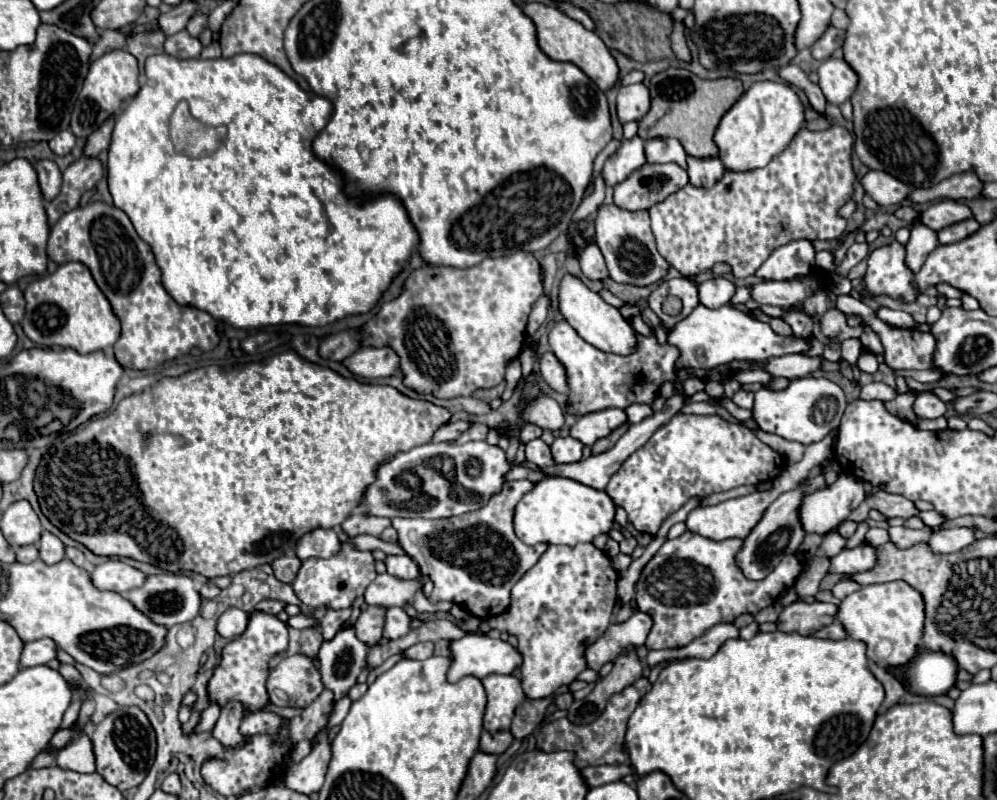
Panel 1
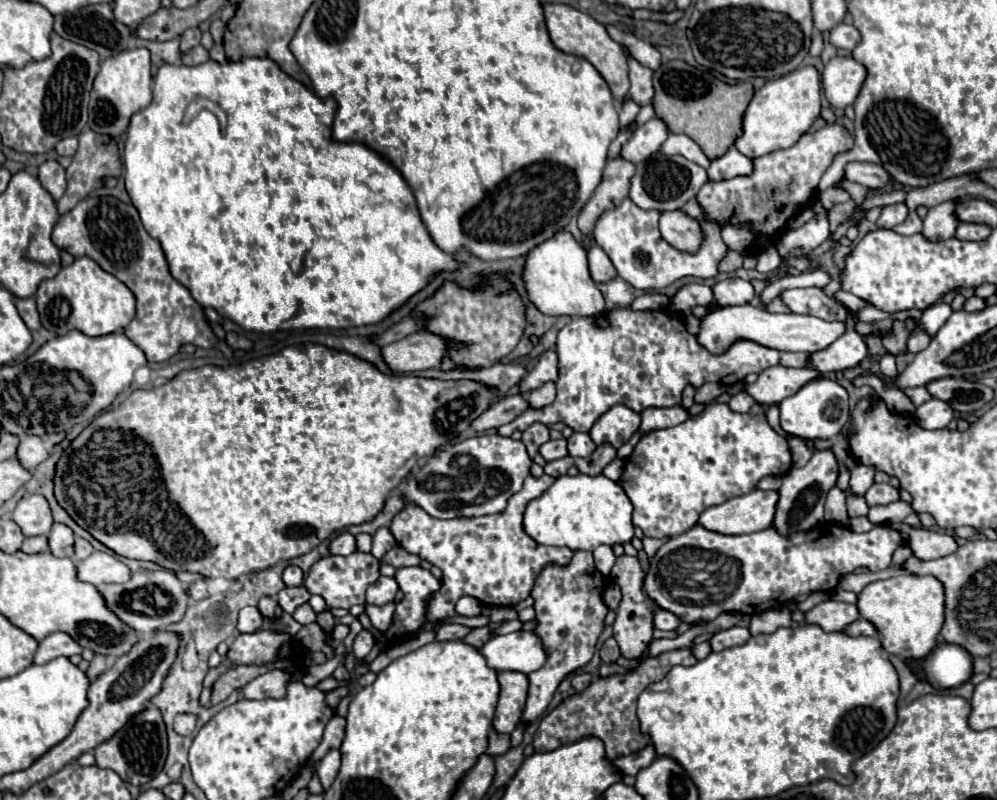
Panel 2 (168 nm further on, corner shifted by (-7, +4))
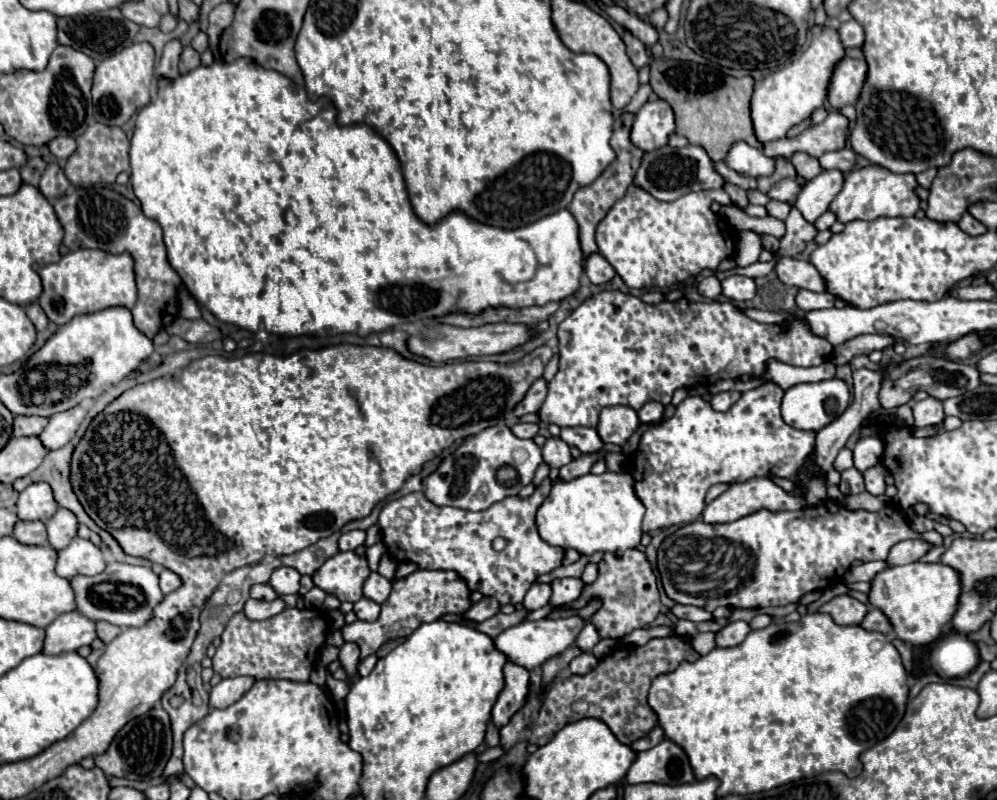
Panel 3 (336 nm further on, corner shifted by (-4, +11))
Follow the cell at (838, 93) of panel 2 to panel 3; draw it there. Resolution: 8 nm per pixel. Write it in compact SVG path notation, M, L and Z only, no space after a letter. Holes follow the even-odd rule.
M844 57L836 63L830 85L828 85L828 101L832 107L842 109L844 105L854 105L862 83L866 79L866 61Z

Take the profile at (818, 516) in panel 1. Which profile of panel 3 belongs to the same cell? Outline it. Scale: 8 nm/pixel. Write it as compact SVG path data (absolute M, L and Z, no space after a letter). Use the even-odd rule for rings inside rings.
M864 437L854 447L854 467L864 473L866 469L878 465L884 443L878 437Z

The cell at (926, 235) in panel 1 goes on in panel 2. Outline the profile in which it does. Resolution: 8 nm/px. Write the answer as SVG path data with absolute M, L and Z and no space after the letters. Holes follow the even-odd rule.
M947 200L929 208L921 230L929 240L939 242L955 236L955 230L959 226L959 220L955 220L955 204L957 200Z

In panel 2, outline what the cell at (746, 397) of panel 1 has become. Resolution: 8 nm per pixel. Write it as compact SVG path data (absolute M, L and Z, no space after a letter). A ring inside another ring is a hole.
M739 392L729 400L729 408L733 412L747 412L753 404L755 404L755 400L747 392Z

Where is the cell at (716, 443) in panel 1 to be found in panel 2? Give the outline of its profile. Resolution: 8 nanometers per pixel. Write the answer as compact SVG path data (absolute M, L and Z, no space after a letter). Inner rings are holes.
M713 402L713 404L707 404L701 414L689 416L683 424L679 424L679 426L675 426L675 428L653 430L653 432L645 434L645 436L641 438L641 442L635 446L635 450L633 450L633 454L631 454L631 458L629 458L629 462L627 462L627 466L623 468L623 476L621 476L621 480L619 480L619 484L623 486L623 490L627 492L629 500L631 500L633 506L635 506L633 524L635 524L637 528L641 528L645 536L651 536L651 538L673 538L673 536L679 536L679 534L683 534L685 530L693 528L705 508L715 506L715 504L721 504L721 502L725 502L725 500L729 500L729 498L735 498L735 496L741 496L741 494L749 494L749 492L757 486L757 482L759 482L761 478L765 478L765 476L783 476L783 474L791 468L791 464L793 464L793 462L791 462L791 450L789 450L787 440L785 440L783 436L779 436L779 434L767 424L765 408L769 410L769 404L755 404L749 412L737 414L737 412L731 412L727 404L715 404L715 402Z

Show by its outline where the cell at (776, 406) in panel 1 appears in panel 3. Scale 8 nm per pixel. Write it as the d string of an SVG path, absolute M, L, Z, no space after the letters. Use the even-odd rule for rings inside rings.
M836 377L818 381L818 383L800 383L786 391L782 399L782 419L796 429L820 431L822 427L832 423L836 417L840 417L846 411L848 403L850 403L850 391L846 383Z

